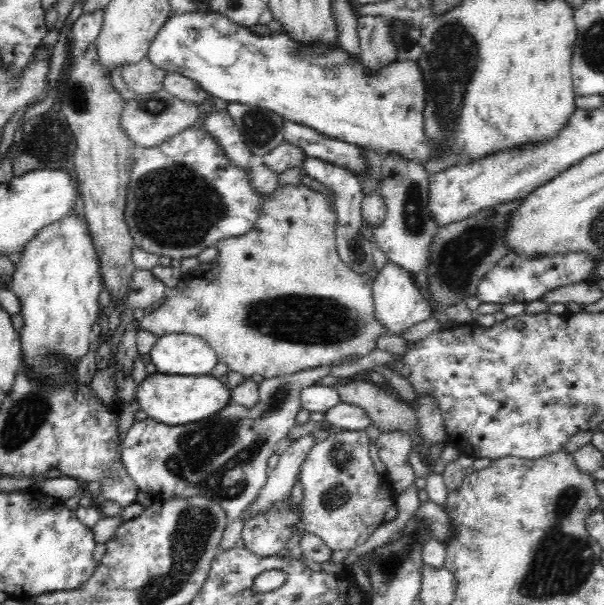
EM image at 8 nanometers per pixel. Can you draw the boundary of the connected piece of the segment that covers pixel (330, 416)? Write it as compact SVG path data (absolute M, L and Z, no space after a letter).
M340 402L324 412L325 422L331 429L361 431L372 424L371 417L358 406Z

